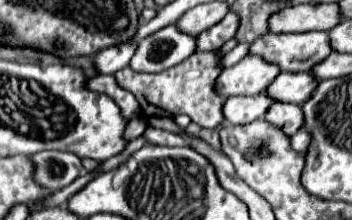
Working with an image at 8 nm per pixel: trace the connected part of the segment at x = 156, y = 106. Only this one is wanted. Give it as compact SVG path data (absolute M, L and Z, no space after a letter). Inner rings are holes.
M194 52L184 62L176 64L174 68L162 70L158 74L142 74L126 66L116 72L116 80L118 84L122 84L122 88L134 92L144 114L148 116L164 114L164 116L174 118L176 114L188 114L192 122L204 128L216 128L224 122L222 98L214 92L214 80L220 74L218 60L220 60L218 52Z

